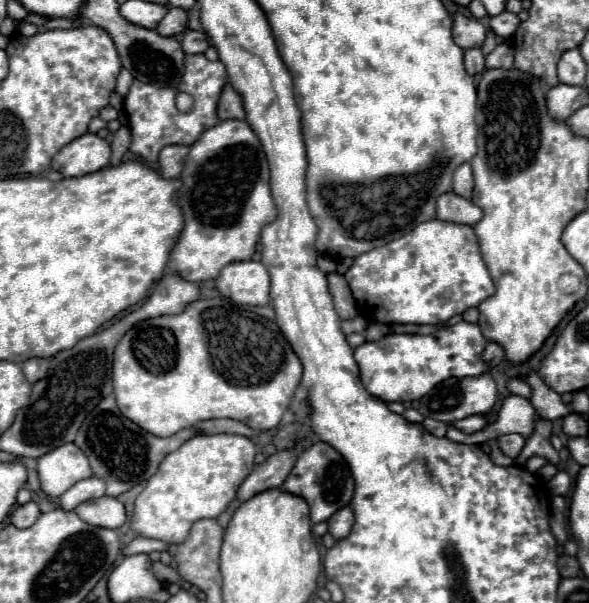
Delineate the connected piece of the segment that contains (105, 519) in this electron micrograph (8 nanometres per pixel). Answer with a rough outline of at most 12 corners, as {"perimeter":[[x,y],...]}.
{"perimeter":[[111,496],[83,502],[75,512],[99,528],[121,528],[125,506]]}

